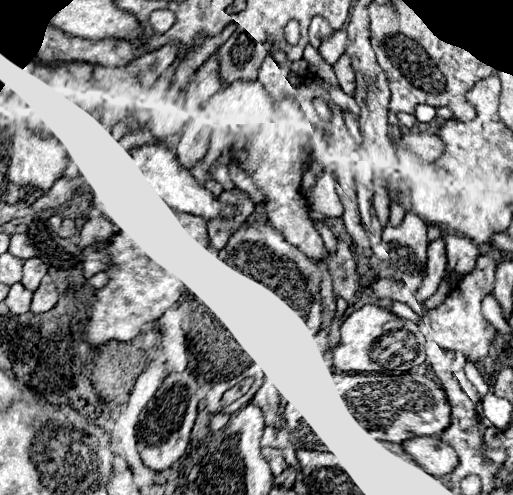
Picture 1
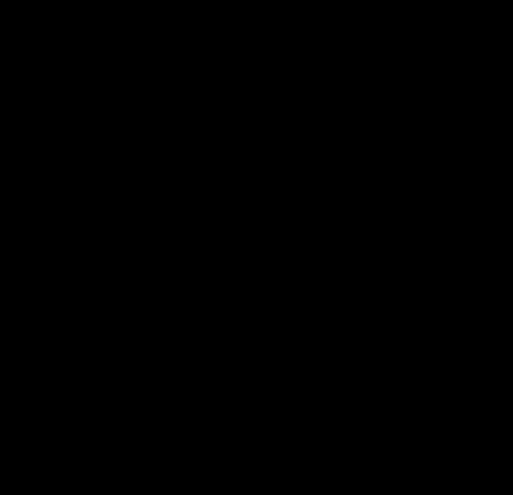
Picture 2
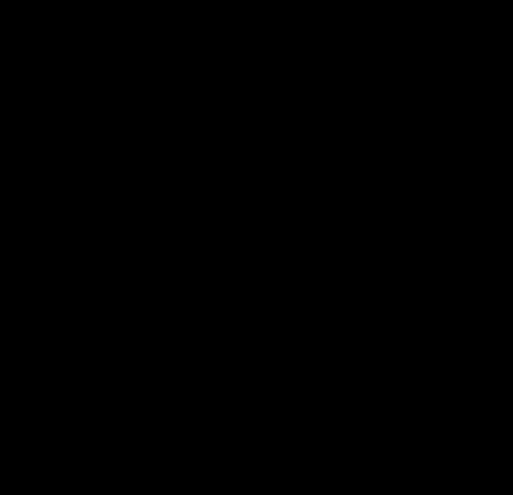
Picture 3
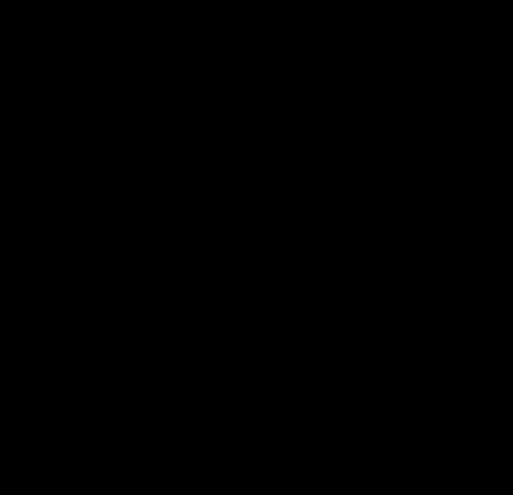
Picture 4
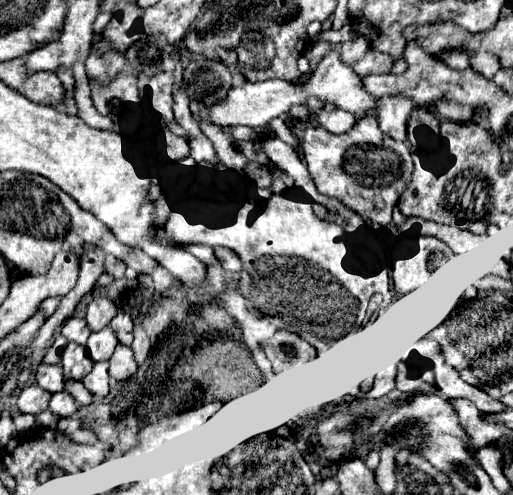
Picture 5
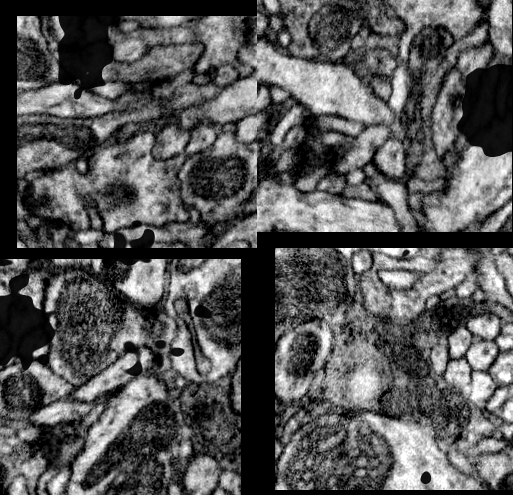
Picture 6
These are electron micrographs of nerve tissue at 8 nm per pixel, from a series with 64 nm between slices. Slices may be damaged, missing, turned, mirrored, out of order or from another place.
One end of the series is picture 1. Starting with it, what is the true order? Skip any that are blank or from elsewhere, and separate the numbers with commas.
1, 6, 5

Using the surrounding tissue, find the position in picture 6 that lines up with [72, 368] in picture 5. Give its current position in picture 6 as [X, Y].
[510, 374]

